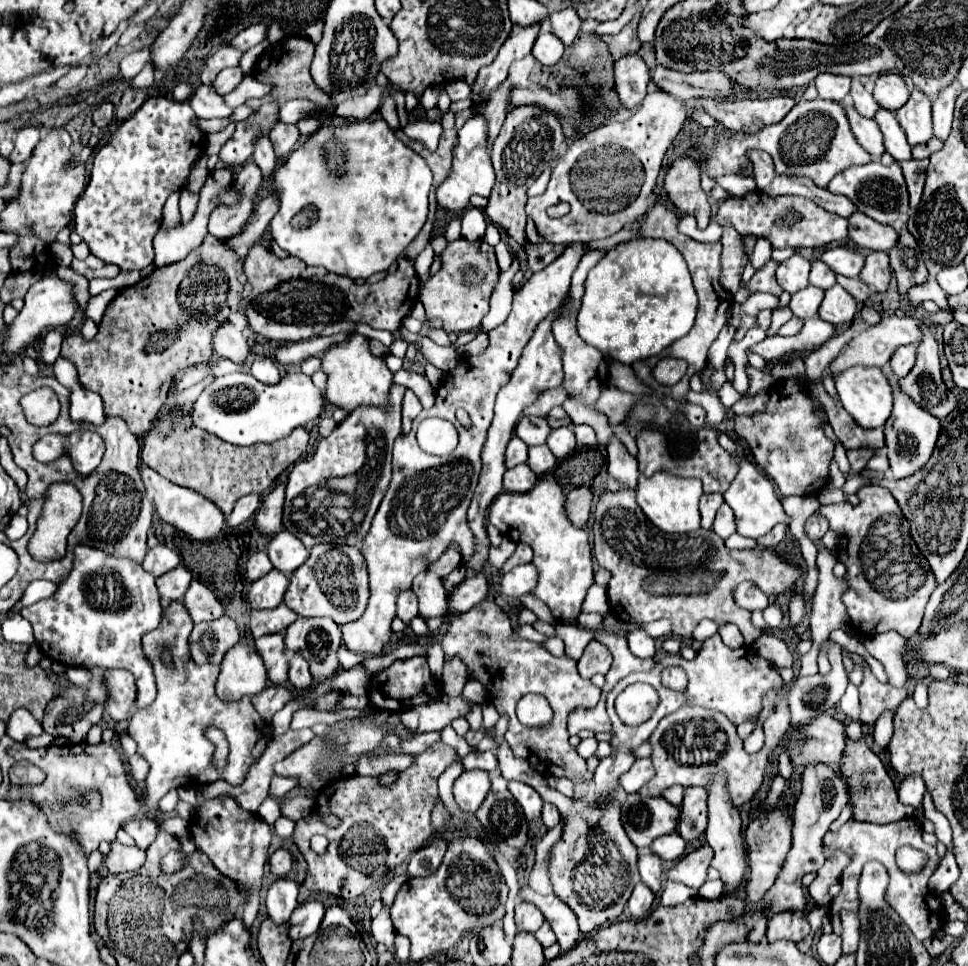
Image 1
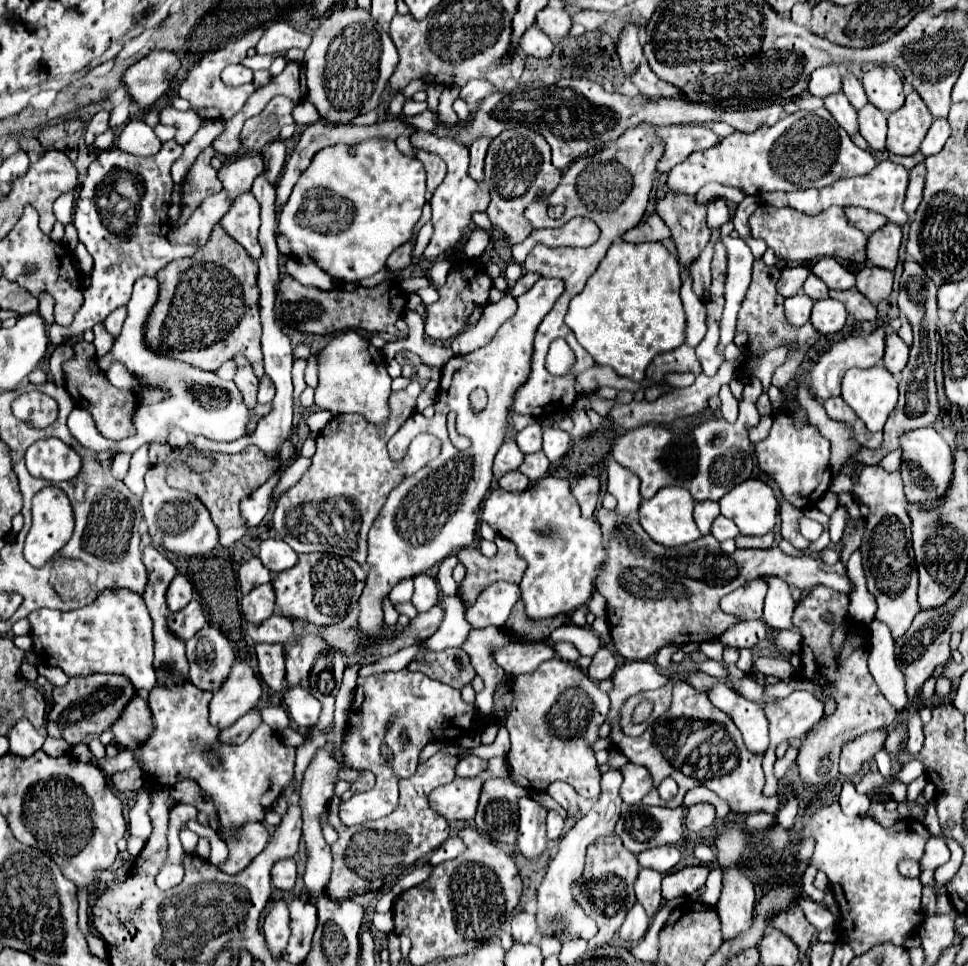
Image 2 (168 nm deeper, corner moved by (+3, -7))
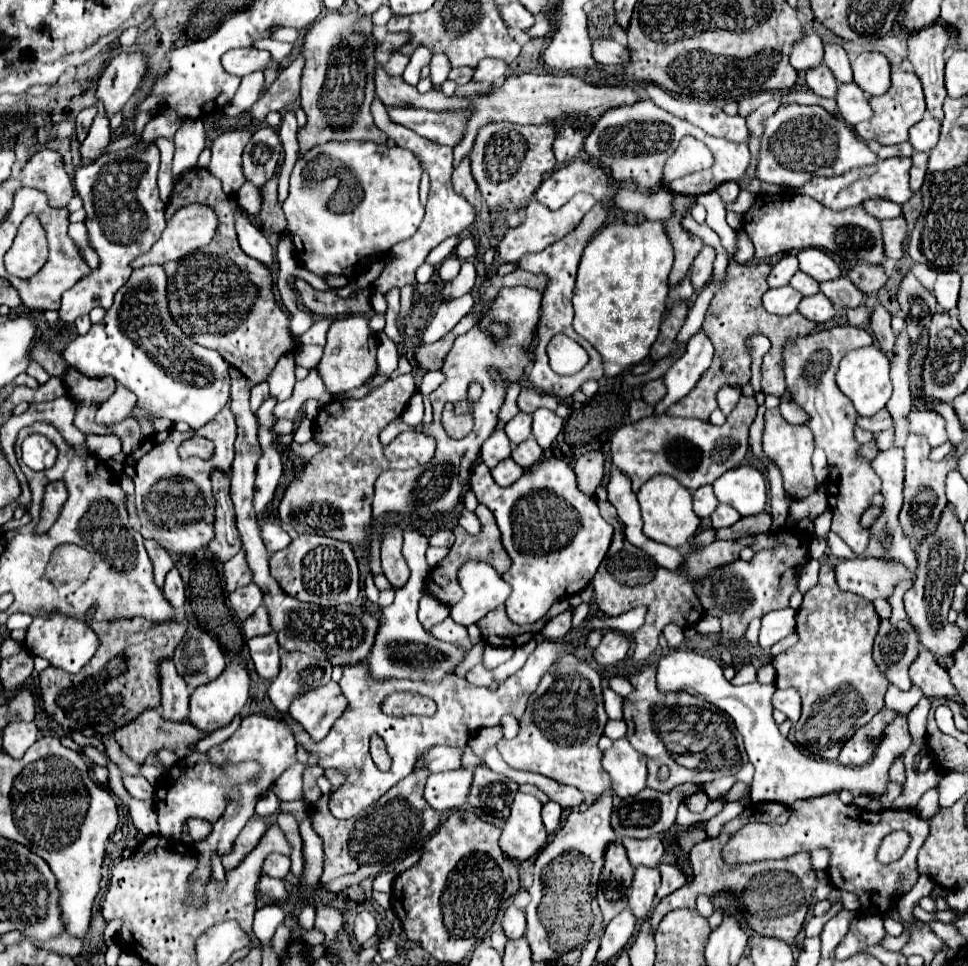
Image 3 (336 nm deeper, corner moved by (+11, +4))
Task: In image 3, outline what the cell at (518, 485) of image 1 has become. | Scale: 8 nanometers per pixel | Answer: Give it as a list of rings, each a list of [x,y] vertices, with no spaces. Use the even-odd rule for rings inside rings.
[[[504,459],[504,461],[500,461],[500,463],[492,469],[492,477],[494,477],[494,481],[496,481],[500,487],[512,485],[522,473],[524,473],[524,469],[522,469],[516,461],[512,461],[512,459]]]

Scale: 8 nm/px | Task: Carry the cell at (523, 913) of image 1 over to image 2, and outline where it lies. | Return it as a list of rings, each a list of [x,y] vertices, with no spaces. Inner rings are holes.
[[[520,912],[512,918],[512,936],[516,942],[520,944],[528,944],[538,932],[538,926],[536,926],[536,916],[532,914],[526,914],[526,912]]]

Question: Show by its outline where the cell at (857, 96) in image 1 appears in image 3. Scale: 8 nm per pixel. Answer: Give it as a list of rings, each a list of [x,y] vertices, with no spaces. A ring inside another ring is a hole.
[[[826,43],[824,47],[824,63],[830,67],[838,83],[852,83],[852,67],[846,51],[836,43]]]

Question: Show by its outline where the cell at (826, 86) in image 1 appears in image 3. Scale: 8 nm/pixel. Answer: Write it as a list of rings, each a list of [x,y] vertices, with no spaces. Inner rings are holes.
[[[806,27],[804,39],[792,49],[790,63],[798,73],[806,73],[808,69],[818,67],[822,61],[824,61],[824,43],[812,27]]]

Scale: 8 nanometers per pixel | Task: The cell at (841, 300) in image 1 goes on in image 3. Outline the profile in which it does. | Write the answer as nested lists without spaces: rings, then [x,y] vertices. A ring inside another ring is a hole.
[[[816,293],[810,297],[804,297],[798,305],[798,311],[816,323],[824,323],[830,321],[834,317],[834,305],[830,303],[830,299],[824,293]]]

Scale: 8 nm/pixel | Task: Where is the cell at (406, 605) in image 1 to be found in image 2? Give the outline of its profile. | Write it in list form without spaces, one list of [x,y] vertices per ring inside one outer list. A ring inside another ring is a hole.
[[[404,580],[400,584],[396,584],[390,592],[390,600],[392,602],[408,602],[412,598],[412,592],[414,592],[414,586],[412,586],[412,580]]]

